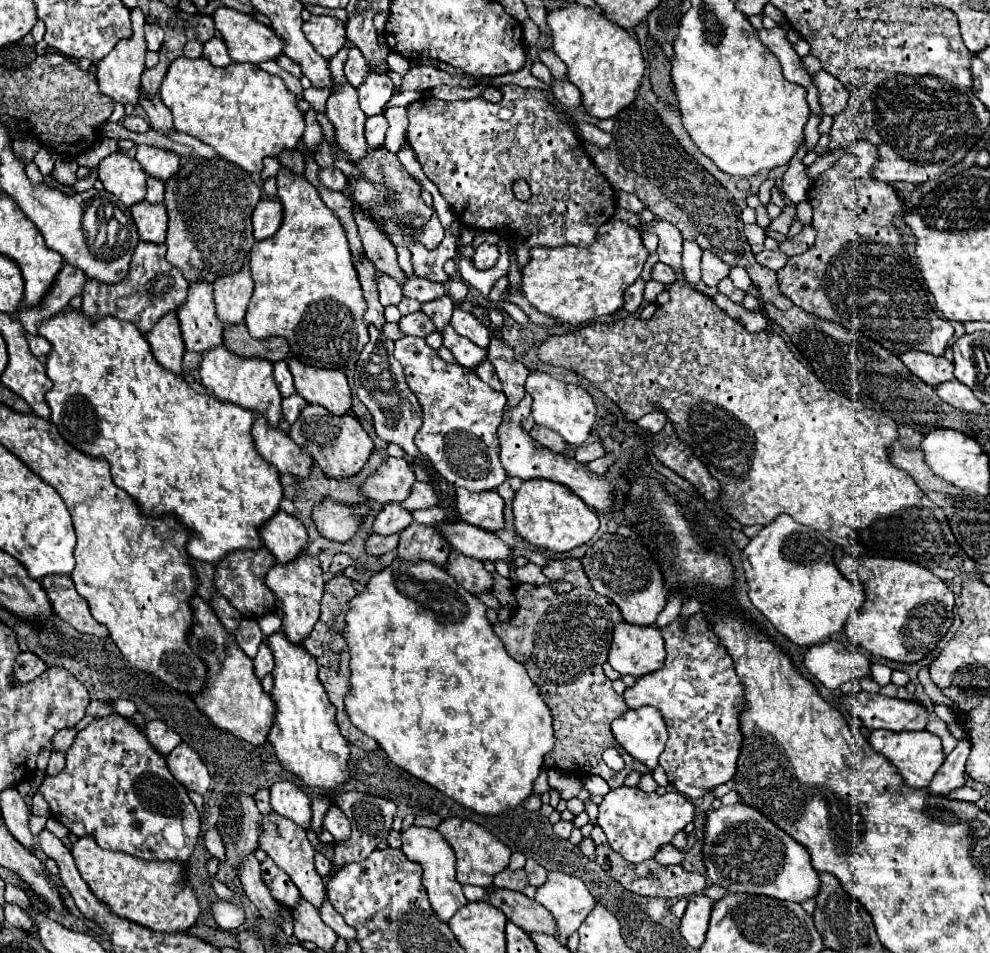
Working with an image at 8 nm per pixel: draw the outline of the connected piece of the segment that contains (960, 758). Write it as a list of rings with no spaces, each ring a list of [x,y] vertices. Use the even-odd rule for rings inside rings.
[[[959,741],[959,745],[947,755],[945,763],[935,773],[933,781],[929,783],[929,791],[933,795],[947,795],[965,785],[965,761],[971,751],[967,741]]]

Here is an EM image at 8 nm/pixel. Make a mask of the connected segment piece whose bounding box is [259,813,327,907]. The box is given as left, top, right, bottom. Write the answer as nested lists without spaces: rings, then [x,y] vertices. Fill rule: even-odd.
[[[271,813],[271,815],[263,817],[263,823],[261,825],[263,825],[263,835],[259,839],[259,847],[291,877],[291,881],[295,883],[295,887],[299,889],[299,893],[301,893],[301,897],[305,901],[309,901],[315,907],[321,907],[323,905],[323,899],[325,899],[325,893],[327,893],[325,877],[321,877],[315,871],[315,865],[313,865],[315,849],[309,843],[305,829],[299,827],[297,823],[291,823],[289,819],[283,819],[277,813]]]

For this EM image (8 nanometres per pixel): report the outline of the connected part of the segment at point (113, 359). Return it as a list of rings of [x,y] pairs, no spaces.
[[[65,311],[59,313],[47,321],[41,323],[39,327],[39,335],[43,335],[51,345],[53,351],[47,357],[47,377],[53,381],[53,389],[45,395],[49,409],[51,409],[51,421],[57,425],[59,433],[63,435],[63,439],[67,443],[71,443],[75,449],[79,449],[81,453],[87,453],[89,457],[105,457],[111,465],[111,473],[113,473],[113,481],[117,487],[121,487],[123,491],[127,491],[135,501],[137,507],[143,515],[149,517],[161,517],[161,515],[175,515],[189,531],[191,531],[191,541],[187,543],[187,553],[199,561],[217,565],[221,563],[227,553],[231,551],[239,551],[239,549],[261,549],[263,541],[259,535],[259,529],[279,511],[279,503],[283,499],[283,489],[279,483],[279,473],[275,467],[271,467],[257,451],[253,445],[253,437],[251,437],[251,427],[253,427],[253,413],[249,409],[243,409],[239,405],[231,405],[231,403],[221,403],[209,395],[199,395],[195,393],[179,375],[173,375],[171,371],[163,369],[153,353],[151,347],[145,339],[145,335],[133,325],[133,323],[123,323],[115,317],[105,317],[101,321],[91,321],[87,319],[81,311]]]

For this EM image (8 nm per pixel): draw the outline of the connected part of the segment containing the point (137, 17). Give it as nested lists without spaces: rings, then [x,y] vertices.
[[[135,7],[131,11],[131,21],[133,21],[133,37],[119,41],[113,47],[113,51],[97,63],[97,81],[99,81],[99,89],[103,95],[111,97],[115,103],[135,107],[139,103],[139,83],[141,83],[141,73],[145,69],[145,57],[143,55],[147,51],[147,43],[145,43],[145,35],[143,35],[145,13],[139,7]]]

